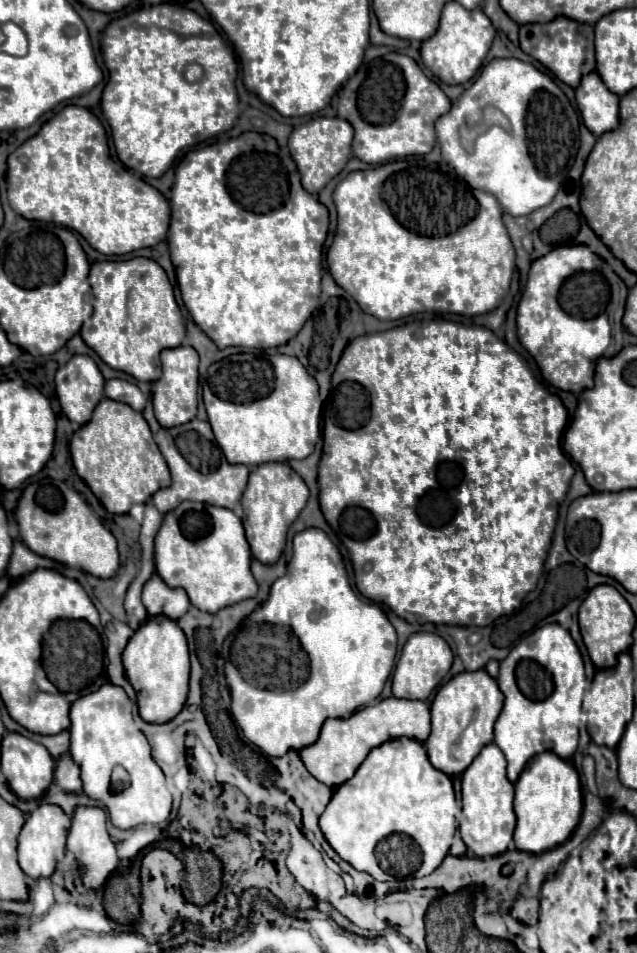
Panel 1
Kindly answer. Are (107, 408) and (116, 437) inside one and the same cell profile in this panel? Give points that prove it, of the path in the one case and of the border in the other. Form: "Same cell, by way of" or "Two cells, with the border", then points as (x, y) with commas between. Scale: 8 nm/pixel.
Same cell, by way of (114, 423)

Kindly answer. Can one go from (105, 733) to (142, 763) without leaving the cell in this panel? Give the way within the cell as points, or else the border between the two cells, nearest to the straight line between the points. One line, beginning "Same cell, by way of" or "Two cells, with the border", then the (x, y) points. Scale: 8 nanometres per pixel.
Same cell, by way of (121, 746)

